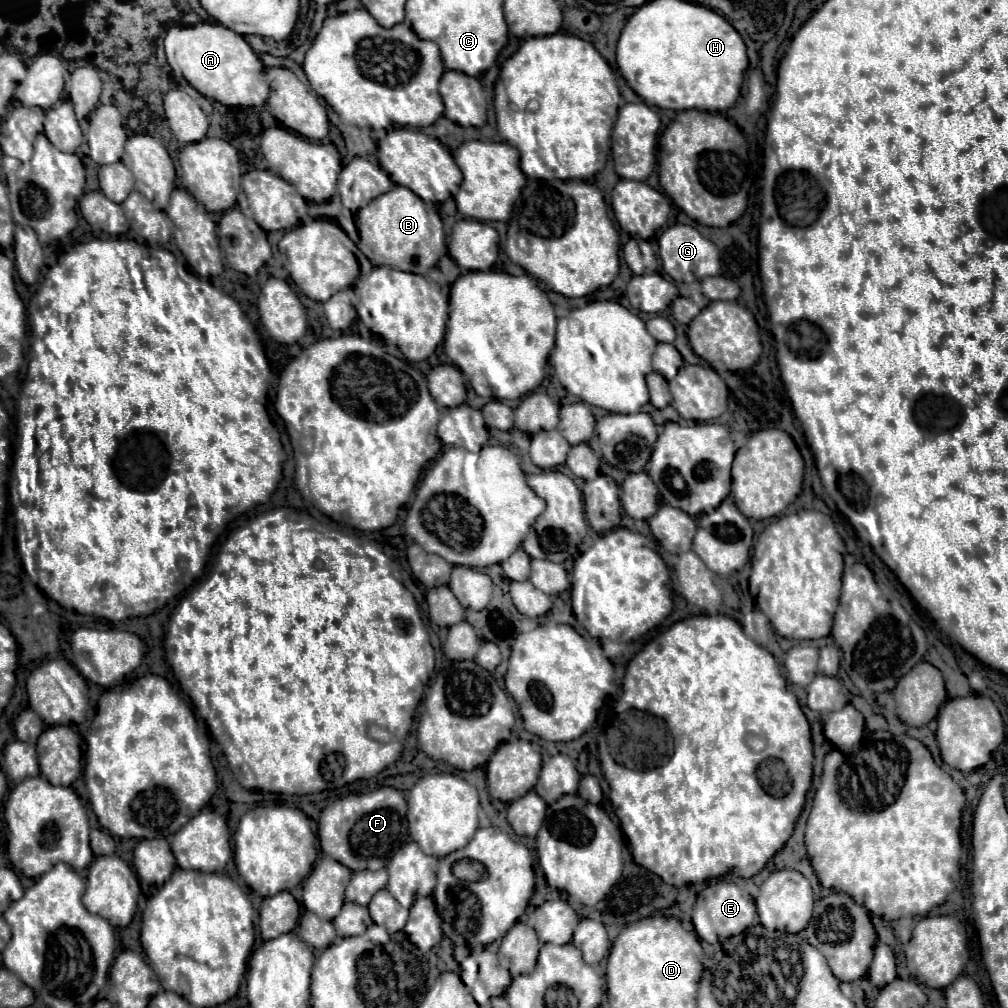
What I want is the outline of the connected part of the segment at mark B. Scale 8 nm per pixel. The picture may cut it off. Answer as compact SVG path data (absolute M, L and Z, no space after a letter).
M394 184L390 192L357 212L356 228L360 237L357 247L374 266L386 265L402 272L426 274L447 252L443 223L433 204L422 202L410 188L397 185L400 184Z

